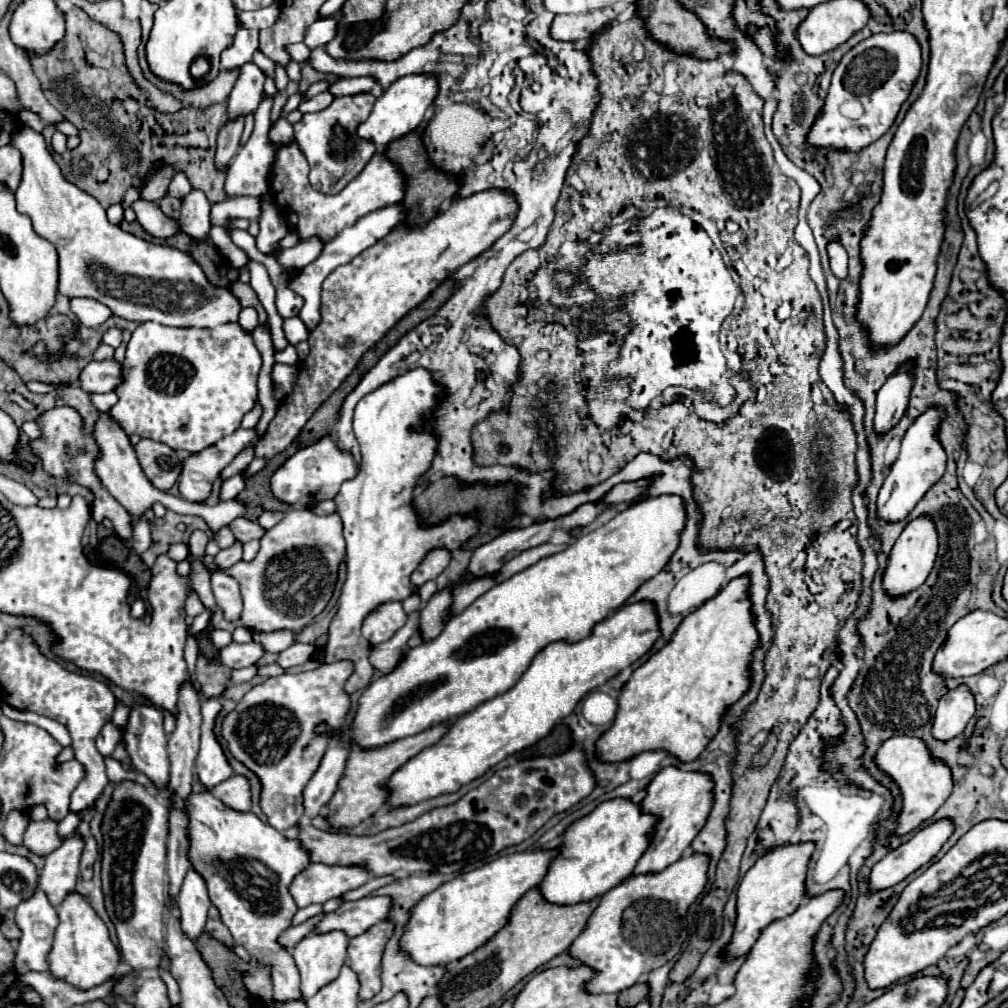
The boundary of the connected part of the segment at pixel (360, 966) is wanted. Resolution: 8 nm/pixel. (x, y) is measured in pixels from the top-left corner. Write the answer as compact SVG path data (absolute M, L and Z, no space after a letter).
M383 920L371 930L349 940L347 962L357 972L361 990L359 1000L371 1000L381 990L381 956L387 940L393 936L395 924Z

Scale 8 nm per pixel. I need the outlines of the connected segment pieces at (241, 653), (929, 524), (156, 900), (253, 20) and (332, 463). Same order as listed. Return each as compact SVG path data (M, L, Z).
M251 640L247 644L229 644L229 646L221 648L219 660L225 666L237 670L237 668L247 668L247 666L255 664L257 660L261 660L263 654L265 654L263 646L259 642L255 642L255 640Z
M923 514L923 516L913 518L905 526L905 530L901 532L899 540L895 542L895 546L891 550L889 564L887 564L885 578L883 578L885 590L891 596L899 596L899 594L911 592L917 586L921 586L927 580L929 572L933 570L933 564L935 564L935 558L937 558L937 548L939 548L939 536L937 536L935 520L929 514Z
M121 782L113 790L113 800L103 816L103 894L109 918L115 924L119 948L123 960L133 970L153 970L163 964L165 956L165 932L163 932L163 908L167 892L167 808L147 794L143 786L133 782Z
M271 4L269 8L261 8L251 14L239 12L239 22L241 22L241 26L247 26L249 30L263 30L263 28L273 26L279 20L279 14L281 14L281 6Z
M325 436L319 442L295 452L271 478L271 492L275 498L287 504L303 504L305 508L313 508L313 504L335 498L341 484L351 480L357 474L357 464L345 450L339 448L333 436Z

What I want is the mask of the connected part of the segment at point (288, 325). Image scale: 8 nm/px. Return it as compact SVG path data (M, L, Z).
M287 318L287 320L283 322L283 330L285 330L285 336L287 336L289 344L293 344L293 346L309 338L309 330L307 330L307 326L303 324L301 318Z

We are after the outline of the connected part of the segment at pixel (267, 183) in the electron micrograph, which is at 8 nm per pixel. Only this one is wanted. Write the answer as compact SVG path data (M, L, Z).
M263 98L259 108L255 110L255 130L249 142L243 144L243 148L239 148L239 152L235 154L235 158L231 160L227 168L225 190L229 196L261 196L261 194L267 194L271 188L271 178L275 176L275 162L277 162L277 152L279 152L279 146L273 144L269 138L271 104L273 104L271 98Z

